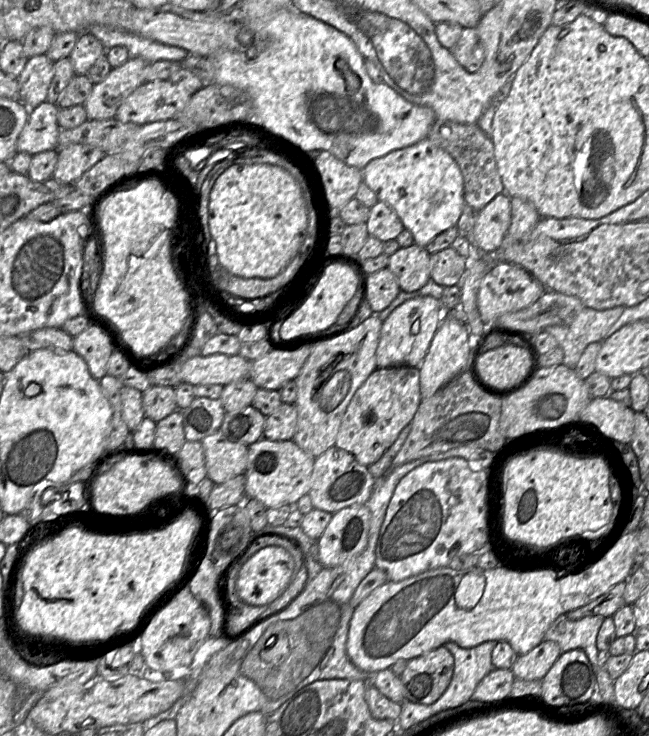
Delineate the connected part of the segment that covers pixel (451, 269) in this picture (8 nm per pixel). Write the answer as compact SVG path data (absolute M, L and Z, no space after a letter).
M448 247L431 255L431 279L441 286L456 285L468 266L468 259Z

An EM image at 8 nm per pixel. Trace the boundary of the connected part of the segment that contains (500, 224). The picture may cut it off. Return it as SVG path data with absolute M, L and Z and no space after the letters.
M497 195L478 214L474 226L474 244L483 253L496 252L511 224L511 197Z

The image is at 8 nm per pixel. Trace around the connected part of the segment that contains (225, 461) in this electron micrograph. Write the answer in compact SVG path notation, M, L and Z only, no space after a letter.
M219 430L205 437L201 444L206 477L215 485L245 473L248 446L229 441Z

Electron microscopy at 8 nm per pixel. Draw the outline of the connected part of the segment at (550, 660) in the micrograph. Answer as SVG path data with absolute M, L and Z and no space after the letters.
M543 640L528 653L519 655L511 671L515 679L542 680L561 654L556 642Z

